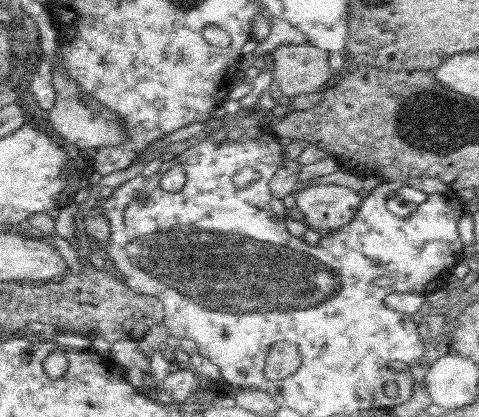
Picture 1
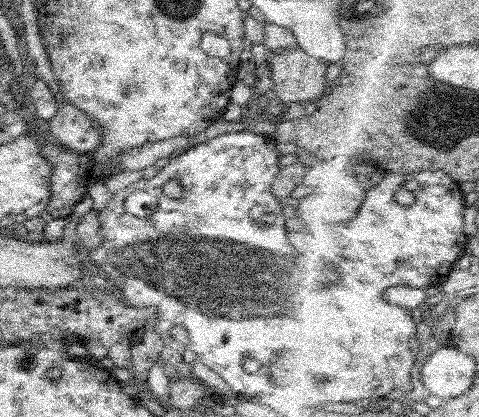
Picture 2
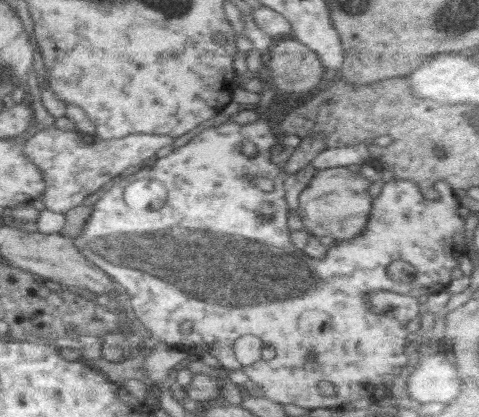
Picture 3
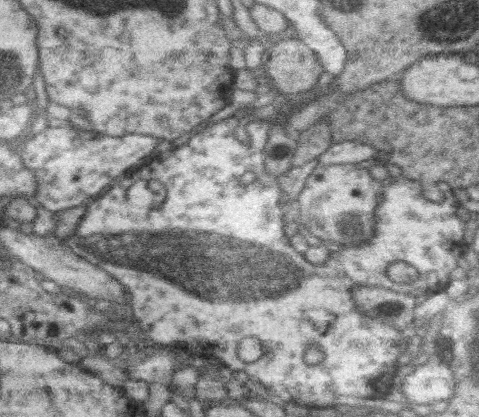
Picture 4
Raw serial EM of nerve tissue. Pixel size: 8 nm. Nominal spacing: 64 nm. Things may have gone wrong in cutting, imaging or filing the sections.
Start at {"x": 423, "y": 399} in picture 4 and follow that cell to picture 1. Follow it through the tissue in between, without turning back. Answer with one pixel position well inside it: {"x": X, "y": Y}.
{"x": 453, "y": 382}

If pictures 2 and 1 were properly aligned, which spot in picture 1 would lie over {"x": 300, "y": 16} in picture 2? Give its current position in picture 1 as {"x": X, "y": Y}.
{"x": 302, "y": 8}

